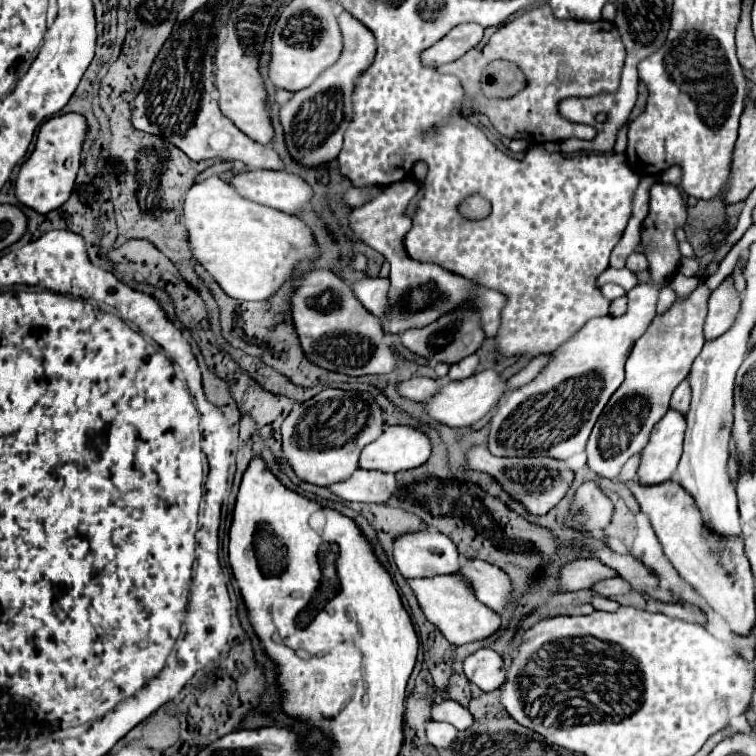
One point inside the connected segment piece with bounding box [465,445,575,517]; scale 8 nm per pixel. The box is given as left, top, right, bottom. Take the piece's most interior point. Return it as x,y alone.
538,483

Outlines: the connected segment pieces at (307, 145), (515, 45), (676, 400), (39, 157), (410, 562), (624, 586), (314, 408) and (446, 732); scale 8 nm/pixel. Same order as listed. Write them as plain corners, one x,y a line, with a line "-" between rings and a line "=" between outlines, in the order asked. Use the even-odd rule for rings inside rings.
349,13
339,15
339,29
343,35
343,53
339,55
339,61
325,69
313,85
307,89
297,91
285,105
279,109
279,121
285,133
285,147
289,155
301,163
303,167
321,167
333,159
337,159
341,145
343,145
343,133
351,121
351,93
353,83
363,73
371,61
375,59
375,37
371,31
363,27
355,17
=
541,5
541,7
535,7
535,9
519,15
517,19
503,25
501,29
497,29
497,33
491,37
491,41
483,49
471,49
461,59
447,63
447,65
441,65
439,71
451,73
451,75
461,79
463,89
465,89
465,97
473,99
473,107
483,111
501,135
505,135
509,139
525,139
529,143
545,143
545,141
561,143
569,137
589,139
591,135
595,135
595,129
589,125
581,125
581,123
573,123
573,121
565,119
559,113
559,103
567,97
593,97
593,95
603,93
603,91
617,91
623,61
625,61
625,47
623,47
623,41
619,37
619,31
615,29
613,23
603,21
603,19
595,21
595,23
559,21
551,13
549,5
-
493,59
505,59
505,61
515,63
523,71
523,75
527,77
525,89
519,91
515,97
511,97
511,99
485,99
481,95
481,89
479,89
481,65
487,65
=
687,379
675,389
673,397
671,397
671,409
679,411
681,415
687,415
687,409
689,409
689,401
691,401
691,389
689,389
689,383
=
77,113
51,117
41,125
35,149
29,155
29,159
21,165
15,181
15,195
21,205
31,207
41,215
47,215
49,211
59,209
69,199
81,165
81,147
85,135
87,135
87,121
83,115
=
411,531
395,537
393,541
393,563
397,565
403,577
435,577
435,575
449,575
459,571
459,553
449,537
439,531
=
611,577
611,579
603,579
591,585
591,591
595,591
601,597
615,597
615,595
625,595
631,593
631,587
627,581
619,579
619,577
=
325,389
313,399
305,403
295,403
293,411
281,425
281,449
283,449
283,463
293,469
293,473
313,485
331,485
337,481
343,481
345,477
351,477
353,471
357,471
357,459
365,445
375,441
385,429
383,411
377,405
377,401
369,393
357,393
357,391
341,391
341,389
=
427,721
427,739
433,747
449,747
455,737
457,737
457,729
453,725
447,723
439,723
439,721

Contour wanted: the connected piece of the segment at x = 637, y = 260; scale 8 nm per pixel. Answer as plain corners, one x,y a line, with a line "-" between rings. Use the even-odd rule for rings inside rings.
631,253
629,257
627,257
627,269
629,271
645,271
649,267
649,263
647,263
647,257
645,255
641,255
641,253

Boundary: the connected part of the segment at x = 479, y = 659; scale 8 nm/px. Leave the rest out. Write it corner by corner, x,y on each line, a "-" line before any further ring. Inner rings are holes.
479,649
463,659
465,677
481,691
499,689
505,681
505,667
501,655
491,649

